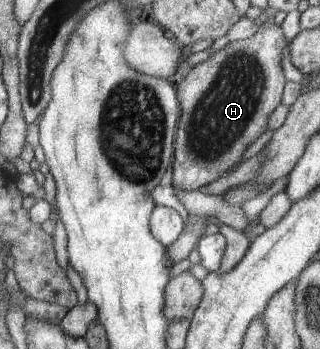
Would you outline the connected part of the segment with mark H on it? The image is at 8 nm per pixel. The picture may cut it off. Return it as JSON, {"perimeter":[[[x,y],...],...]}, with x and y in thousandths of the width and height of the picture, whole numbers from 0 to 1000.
{"perimeter":[[[847,49],[816,72],[803,97],[769,112],[722,117],[694,140],[666,152],[644,175],[609,186],[584,221],[553,229],[566,338],[550,372],[550,441],[538,464],[538,527],[544,547],[613,547],[688,513],[722,481],[747,470],[766,430],[816,395],[838,372],[844,332],[881,298],[894,255],[884,212],[884,155],[906,132],[884,80]]]}

